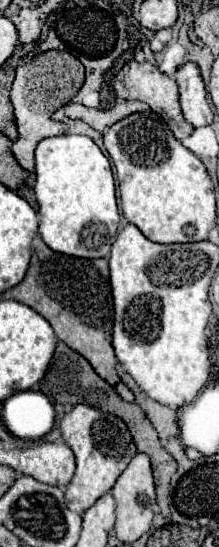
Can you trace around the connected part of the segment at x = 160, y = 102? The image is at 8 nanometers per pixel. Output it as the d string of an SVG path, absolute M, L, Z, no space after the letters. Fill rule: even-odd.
M131 61L127 63L117 75L115 75L115 81L113 81L113 89L119 97L123 99L137 99L137 101L143 101L147 103L155 113L163 115L165 117L165 123L169 125L169 129L173 131L173 135L177 139L185 139L187 135L193 133L193 127L183 119L181 115L181 107L179 107L179 93L177 93L177 81L167 77L165 73L161 73L155 65L151 63L137 63L137 61Z

